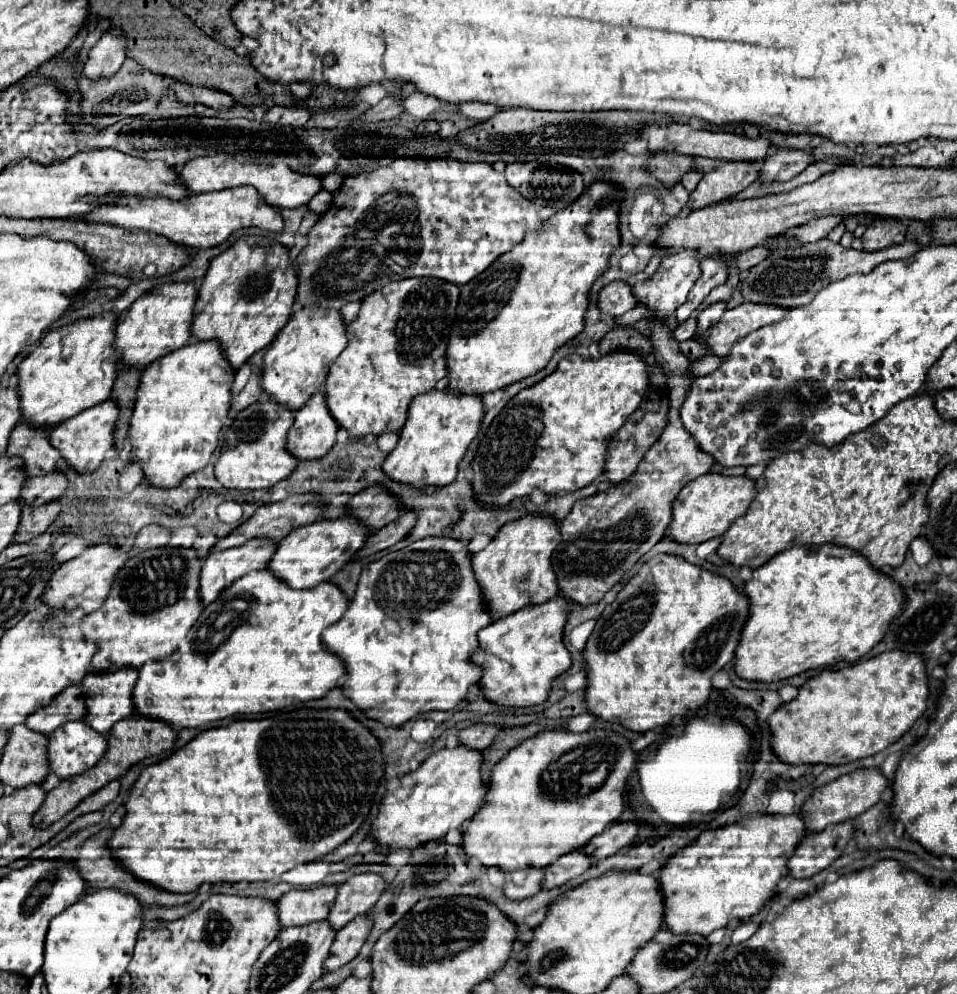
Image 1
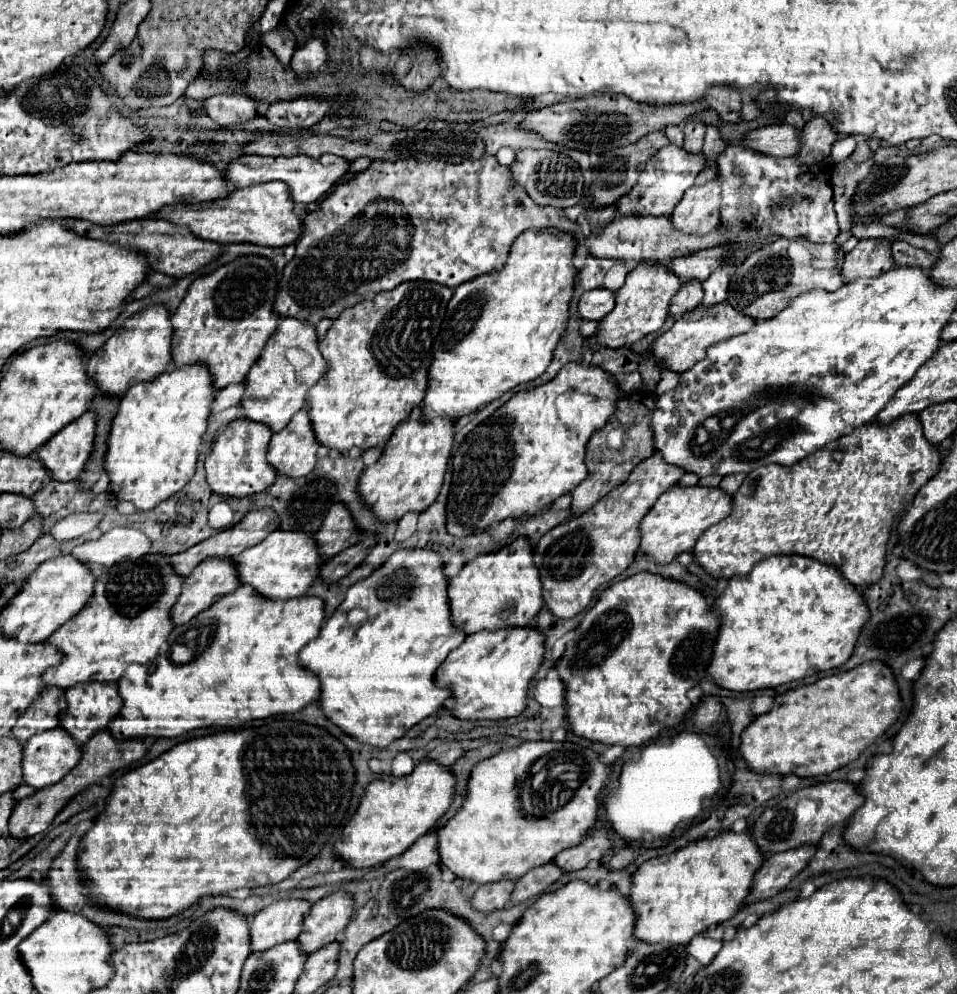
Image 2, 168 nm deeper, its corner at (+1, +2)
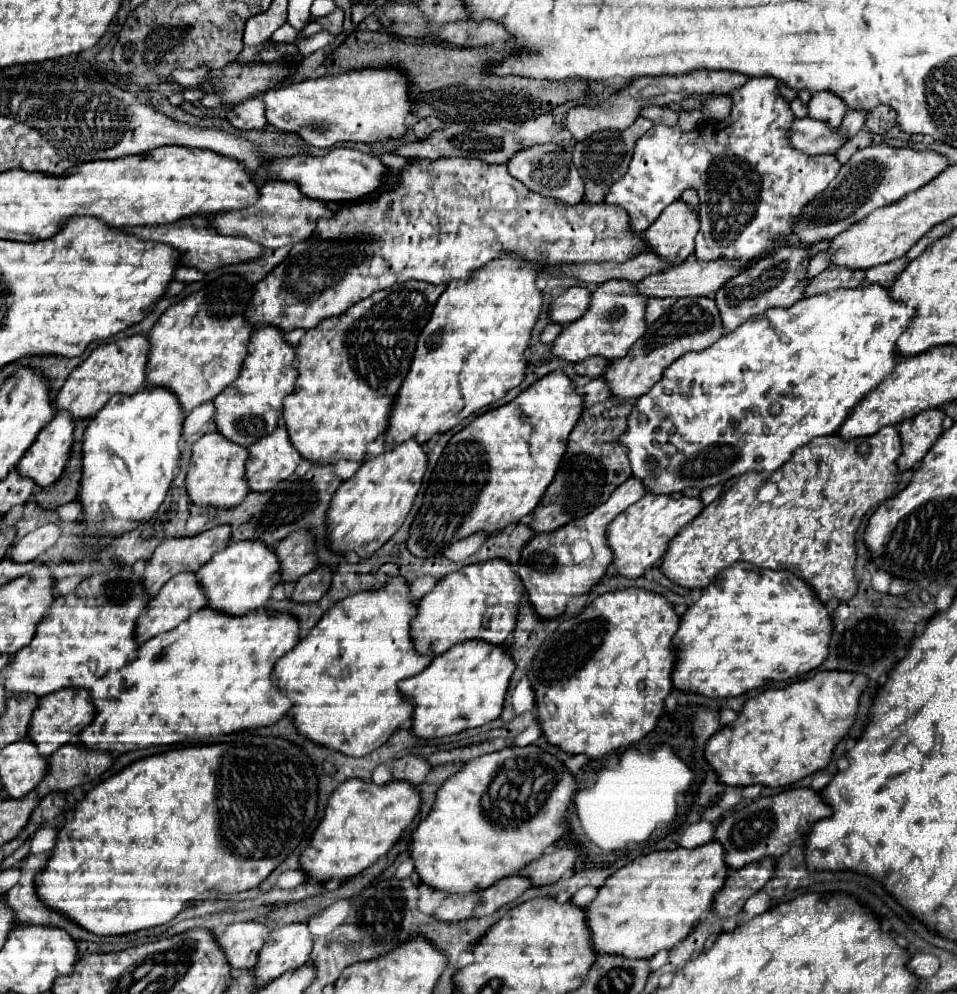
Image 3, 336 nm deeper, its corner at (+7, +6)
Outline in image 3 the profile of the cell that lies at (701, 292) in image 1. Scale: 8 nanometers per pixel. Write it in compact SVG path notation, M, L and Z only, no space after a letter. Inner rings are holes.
M649 299L645 307L645 321L655 323L669 305L673 305L673 299Z

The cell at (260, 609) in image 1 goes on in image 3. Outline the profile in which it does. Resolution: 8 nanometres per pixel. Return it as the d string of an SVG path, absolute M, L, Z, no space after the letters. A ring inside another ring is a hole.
M203 607L173 631L159 633L143 643L141 651L137 651L135 659L127 665L103 669L101 675L93 677L93 685L88 690L95 707L95 719L85 727L85 731L81 731L79 743L97 751L115 751L115 741L119 737L133 737L133 749L175 743L195 745L217 735L273 725L289 713L291 703L273 683L271 671L275 661L289 653L297 641L299 623L287 613L269 613L261 609L243 617L231 617Z

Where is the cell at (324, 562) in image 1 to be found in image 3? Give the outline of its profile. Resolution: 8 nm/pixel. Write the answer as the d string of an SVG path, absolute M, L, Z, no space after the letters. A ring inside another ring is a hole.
M231 543L223 551L217 551L195 577L207 597L209 609L225 615L245 615L269 601L277 585L277 555L273 555L273 549L261 547L261 543Z

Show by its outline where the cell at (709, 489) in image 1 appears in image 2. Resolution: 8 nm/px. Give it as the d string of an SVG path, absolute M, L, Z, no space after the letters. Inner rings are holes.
M675 485L657 499L653 509L641 521L639 551L659 563L669 563L679 553L691 551L695 547L695 543L699 541L699 537L711 525L725 519L727 513L731 513L731 509L733 509L733 499L721 487L703 487L703 485L681 487L681 485Z

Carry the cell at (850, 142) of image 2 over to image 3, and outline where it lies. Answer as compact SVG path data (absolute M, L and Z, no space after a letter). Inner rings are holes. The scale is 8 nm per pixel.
M847 109L847 115L843 119L843 125L845 125L845 131L853 131L853 135L863 127L863 121L865 121L865 111L853 111L853 109Z

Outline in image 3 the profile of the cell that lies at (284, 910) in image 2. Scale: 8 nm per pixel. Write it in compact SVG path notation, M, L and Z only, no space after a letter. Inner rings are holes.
M243 921L229 925L219 937L217 945L225 953L225 959L233 973L251 969L257 961L257 951L265 943L269 927L261 921Z

